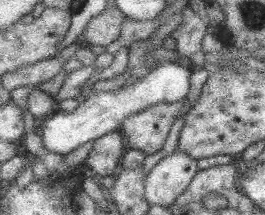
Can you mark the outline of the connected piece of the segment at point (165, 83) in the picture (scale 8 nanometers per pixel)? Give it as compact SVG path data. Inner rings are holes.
M163 62L149 75L139 80L135 87L92 92L76 109L55 112L49 120L44 122L41 134L44 148L49 153L62 156L69 154L87 142L96 141L110 132L121 130L123 121L136 112L163 102L173 104L181 101L189 94L192 71L181 63Z

